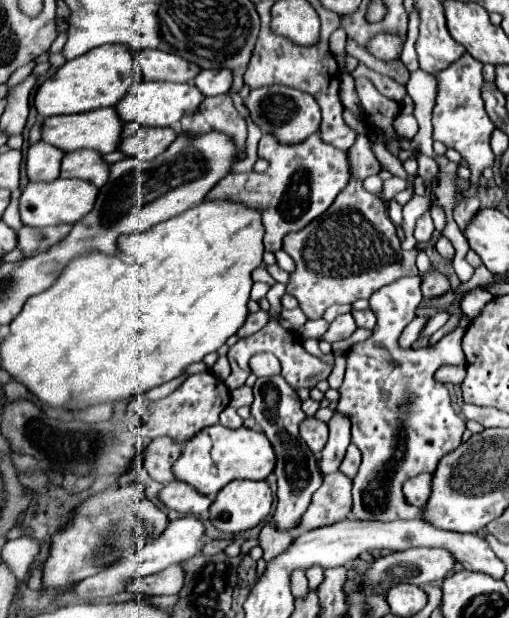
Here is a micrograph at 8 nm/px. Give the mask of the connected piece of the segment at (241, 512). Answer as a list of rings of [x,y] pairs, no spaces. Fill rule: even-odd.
[[[232,480],[214,498],[214,502],[212,502],[210,510],[208,510],[208,520],[220,532],[238,534],[238,532],[250,530],[258,522],[262,522],[270,514],[270,506],[272,506],[272,492],[270,492],[270,486],[264,480],[260,480],[260,482]]]

